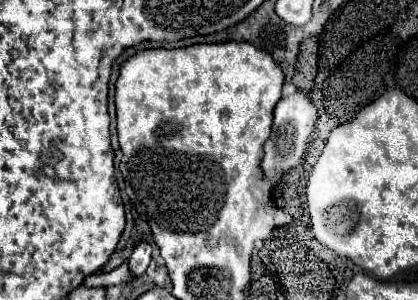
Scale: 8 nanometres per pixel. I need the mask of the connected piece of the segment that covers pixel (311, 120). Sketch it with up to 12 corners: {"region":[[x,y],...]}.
{"region":[[295,91],[275,107],[261,161],[275,187],[303,159],[317,109]]}

